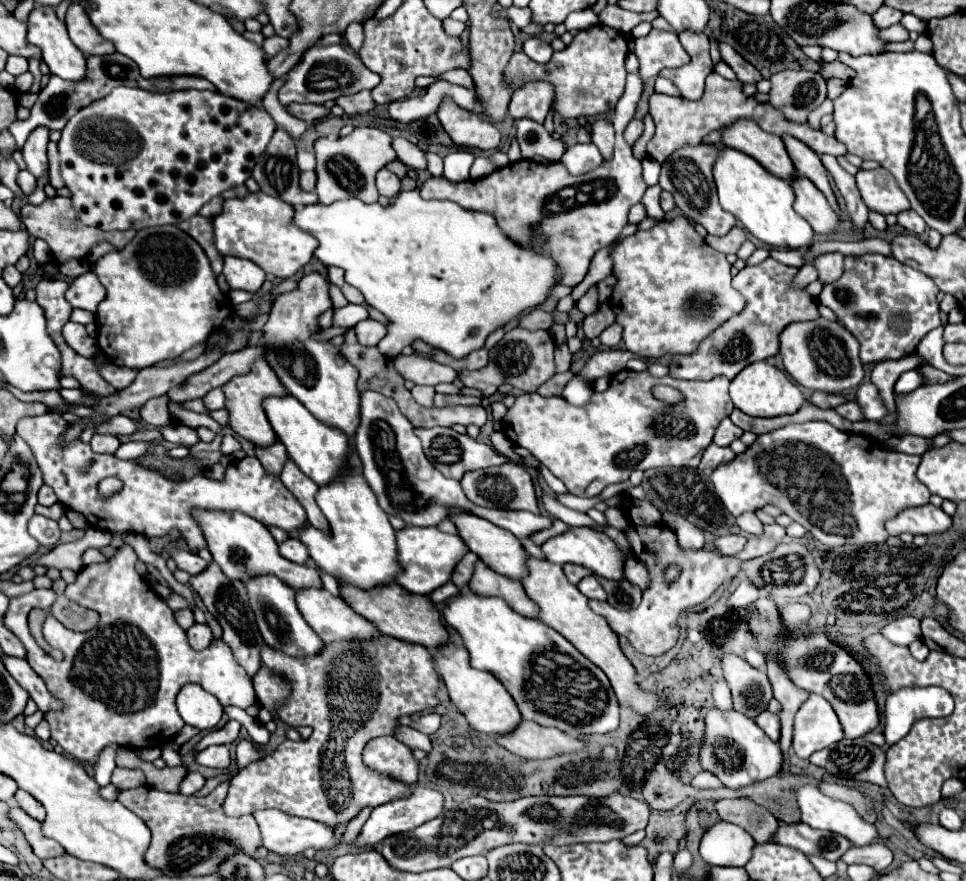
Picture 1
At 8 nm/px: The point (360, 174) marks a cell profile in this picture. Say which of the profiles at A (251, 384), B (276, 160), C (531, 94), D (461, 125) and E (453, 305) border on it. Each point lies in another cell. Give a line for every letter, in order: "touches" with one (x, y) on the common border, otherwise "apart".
A: apart
B: touches (317, 196)
C: apart
D: apart
E: touches (347, 198)

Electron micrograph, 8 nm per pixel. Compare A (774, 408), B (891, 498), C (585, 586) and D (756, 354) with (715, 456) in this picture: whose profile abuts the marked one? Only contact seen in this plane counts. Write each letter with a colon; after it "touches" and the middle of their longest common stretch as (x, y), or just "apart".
A: apart
B: touches (722, 463)
C: apart
D: apart

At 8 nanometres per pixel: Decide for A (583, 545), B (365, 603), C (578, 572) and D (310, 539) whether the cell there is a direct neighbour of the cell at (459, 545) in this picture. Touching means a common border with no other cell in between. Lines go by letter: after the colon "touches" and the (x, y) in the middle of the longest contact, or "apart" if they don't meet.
A: apart
B: touches (410, 591)
C: apart
D: touches (398, 557)

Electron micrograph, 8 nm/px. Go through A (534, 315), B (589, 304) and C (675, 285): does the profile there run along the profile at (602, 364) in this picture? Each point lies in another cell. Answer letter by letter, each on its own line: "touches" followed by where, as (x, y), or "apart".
A: apart
B: apart
C: touches (628, 350)

